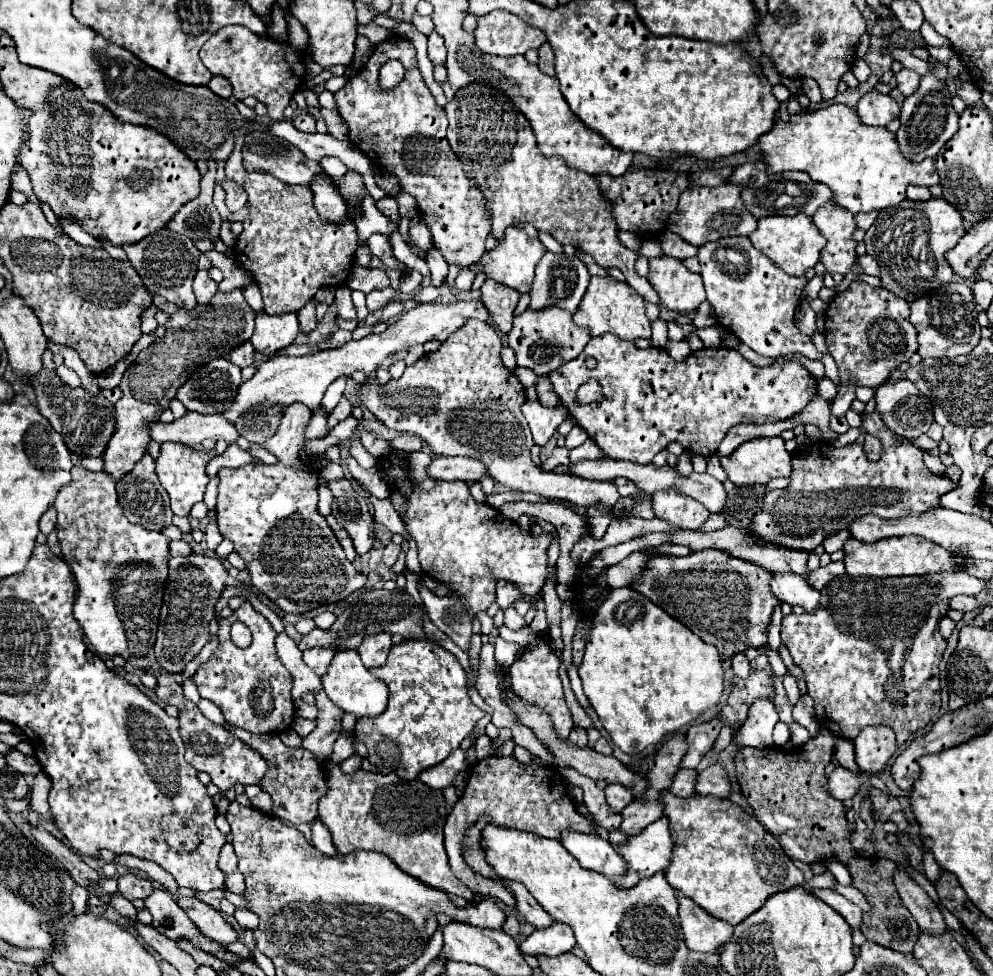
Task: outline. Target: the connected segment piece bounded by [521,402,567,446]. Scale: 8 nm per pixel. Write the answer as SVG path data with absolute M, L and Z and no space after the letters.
M525 402L521 412L529 422L529 428L537 446L545 446L549 438L555 434L555 430L559 428L559 424L567 418L565 406L545 408L539 402Z

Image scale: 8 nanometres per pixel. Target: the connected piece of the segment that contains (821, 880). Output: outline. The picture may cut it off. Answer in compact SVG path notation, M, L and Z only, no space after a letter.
M827 870L827 872L823 872L823 874L819 874L819 876L813 876L809 882L805 882L805 888L807 890L811 890L811 888L835 888L835 876Z

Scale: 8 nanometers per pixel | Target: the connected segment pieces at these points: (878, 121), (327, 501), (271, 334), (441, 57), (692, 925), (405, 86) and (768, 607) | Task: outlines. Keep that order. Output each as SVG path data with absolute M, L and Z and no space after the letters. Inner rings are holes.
M871 90L859 100L857 112L859 112L863 124L887 126L893 118L899 116L899 104L891 96L883 96L883 94Z
M321 484L319 486L319 510L323 512L323 516L329 516L331 514L333 502L335 502L333 492L327 488L327 484Z
M263 312L257 314L255 318L255 332L251 336L251 344L265 356L273 356L277 350L293 344L297 334L299 334L297 312L287 312L279 316L269 316Z
M437 32L429 34L429 60L433 62L433 66L443 66L445 64L445 44L441 40L441 36Z
M677 896L681 928L685 934L685 944L695 952L721 952L729 940L733 940L733 926L725 920L709 916L703 908L693 904L687 896Z
M391 36L385 42L377 44L369 62L359 70L357 76L347 80L345 88L341 88L335 94L335 100L337 100L337 106L339 106L339 112L341 112L343 120L347 122L349 140L359 150L363 150L375 164L385 166L393 176L397 176L403 192L415 196L421 218L425 220L425 224L431 230L433 244L437 248L441 248L447 262L449 264L459 264L461 268L467 268L469 264L475 264L483 256L485 240L491 232L487 212L483 210L485 198L479 192L477 184L473 180L467 180L467 174L463 172L463 166L461 166L459 158L455 156L455 152L451 150L451 146L445 138L445 130L447 130L445 112L435 104L429 88L425 86L425 82L421 78L421 72L417 70L417 58L415 58L413 44L407 38L401 38L401 36ZM387 60L399 60L405 66L407 72L405 72L405 78L399 86L395 86L391 90L381 90L379 84L377 84L377 76L379 76L379 66L385 64Z
M705 550L691 552L685 558L651 558L643 578L633 588L683 622L703 642L713 644L721 658L729 660L737 652L767 644L771 616L781 604L769 588L771 580L773 574L759 564L735 558L729 552Z

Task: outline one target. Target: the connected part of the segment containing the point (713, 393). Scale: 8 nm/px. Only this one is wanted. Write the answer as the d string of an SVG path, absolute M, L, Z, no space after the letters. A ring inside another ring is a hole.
M617 336L591 338L585 350L577 358L553 370L549 374L549 380L567 406L569 414L573 414L577 424L589 434L589 438L601 448L605 456L611 460L629 460L635 464L651 464L655 454L665 450L671 442L679 442L691 454L709 458L717 452L727 430L735 424L767 424L787 420L799 414L817 394L815 376L811 376L805 366L797 362L775 362L773 366L759 368L729 348L703 348L689 354L685 362L675 362L663 348L651 346L647 350L639 350L633 346L633 342L617 340ZM589 356L597 360L597 366L593 370L585 366L585 360ZM589 378L595 378L603 386L601 398L591 404L577 404L575 392Z

